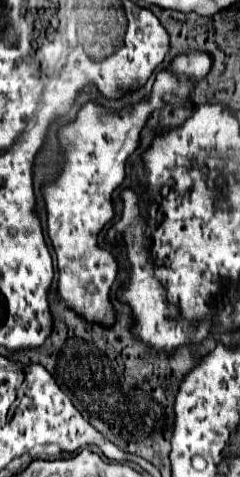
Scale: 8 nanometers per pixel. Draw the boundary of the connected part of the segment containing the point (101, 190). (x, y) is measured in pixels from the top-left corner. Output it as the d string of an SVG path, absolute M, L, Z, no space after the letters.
M204 52L180 54L168 72L156 76L152 96L136 108L126 108L124 112L112 112L86 104L78 120L60 130L60 140L66 150L66 166L58 182L44 186L44 200L48 212L48 236L56 250L60 282L58 292L62 302L74 308L88 322L98 322L112 326L114 310L108 300L110 288L116 278L116 260L114 256L98 248L98 232L106 222L112 220L112 192L124 180L124 164L128 156L138 148L140 130L144 128L148 114L162 108L162 98L176 104L190 106L190 88L192 80L200 80L210 72L212 60Z

